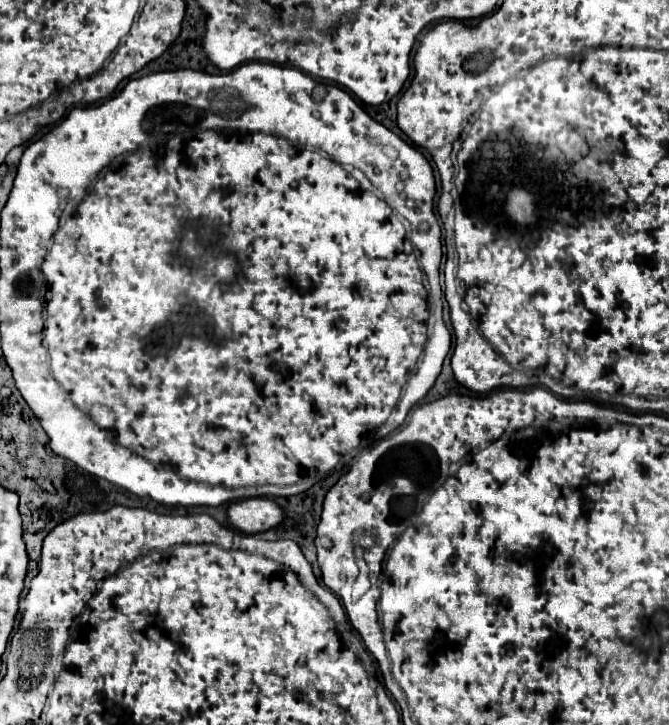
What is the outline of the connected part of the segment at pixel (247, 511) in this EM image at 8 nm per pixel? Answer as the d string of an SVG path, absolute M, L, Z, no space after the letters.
M267 497L235 501L227 507L229 523L241 533L261 533L281 523L283 511Z

